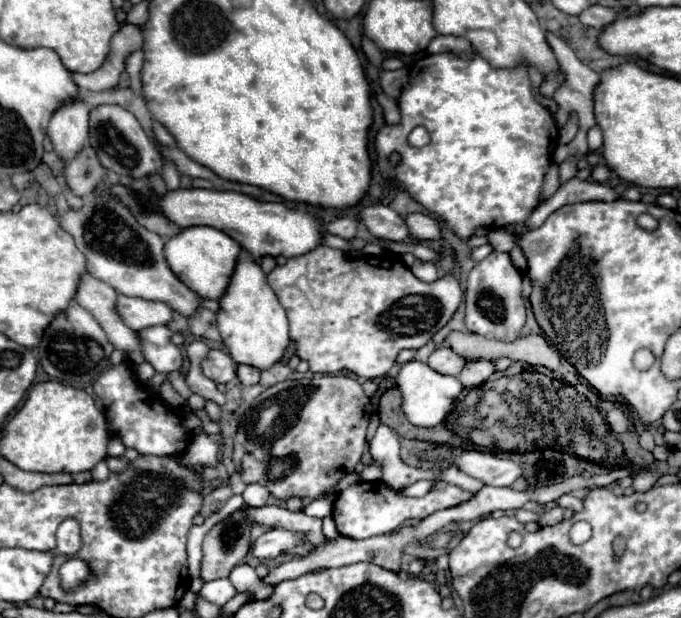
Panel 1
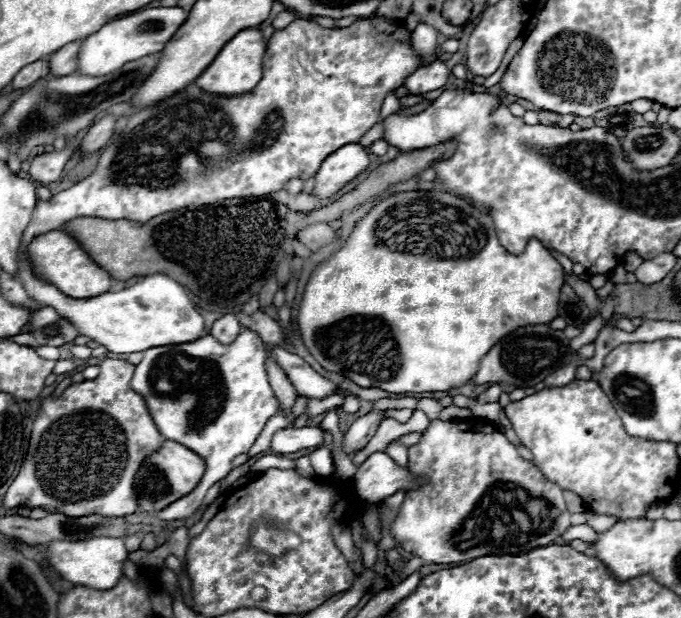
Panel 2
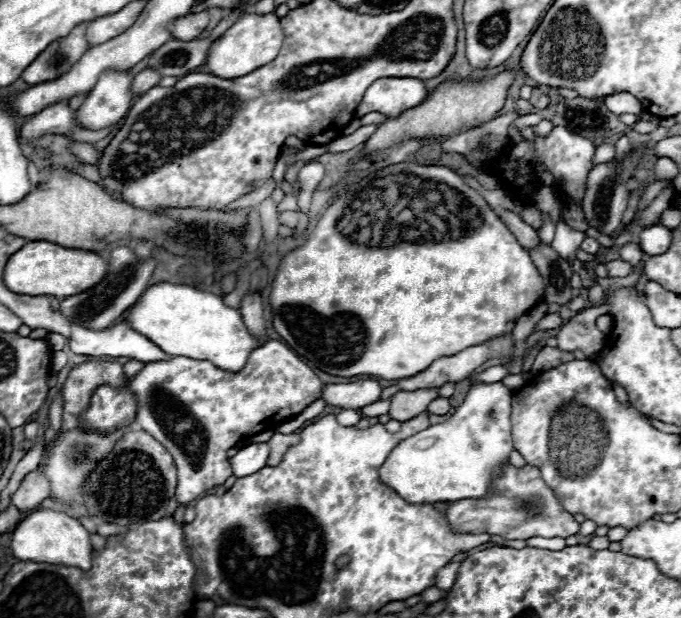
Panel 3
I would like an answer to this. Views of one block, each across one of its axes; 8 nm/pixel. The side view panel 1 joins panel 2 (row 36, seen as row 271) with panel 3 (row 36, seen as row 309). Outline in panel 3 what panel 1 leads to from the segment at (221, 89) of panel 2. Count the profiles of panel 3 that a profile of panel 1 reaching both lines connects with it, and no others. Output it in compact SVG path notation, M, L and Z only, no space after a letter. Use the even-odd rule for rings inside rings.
M242 14L234 26L230 26L218 40L214 40L214 44L210 46L206 68L210 74L220 78L240 78L272 62L280 52L282 38L284 34L280 28L280 18L276 14Z

